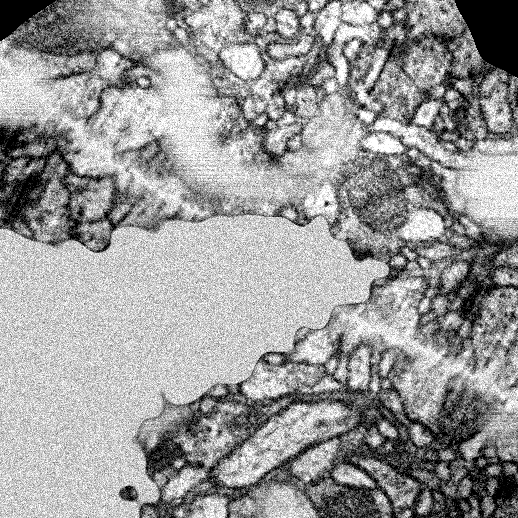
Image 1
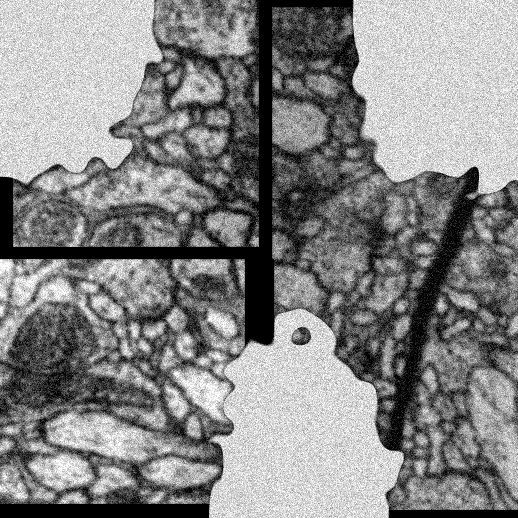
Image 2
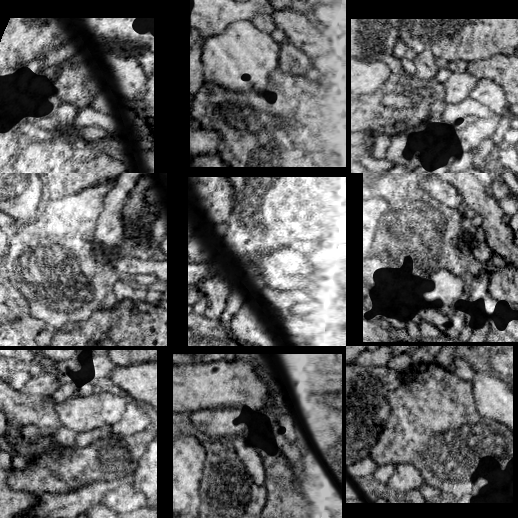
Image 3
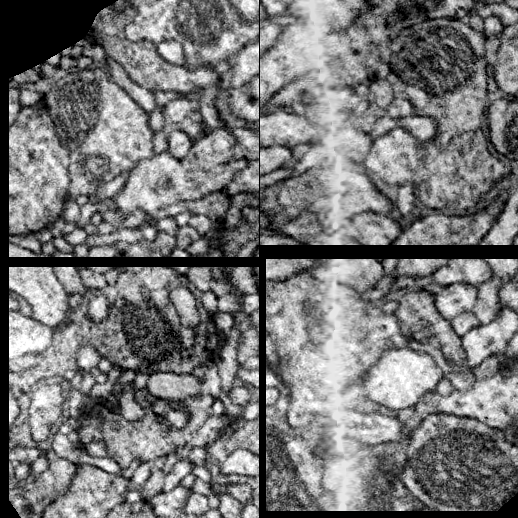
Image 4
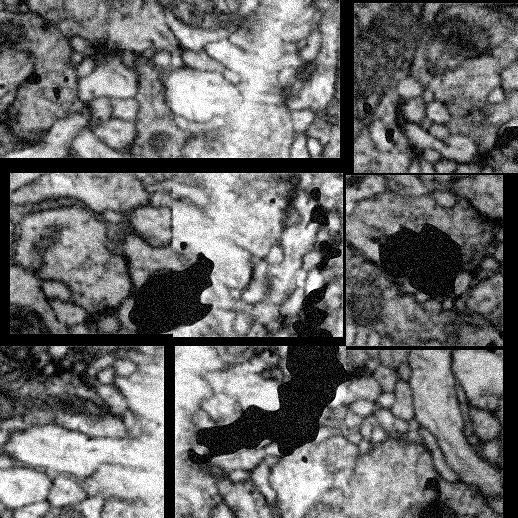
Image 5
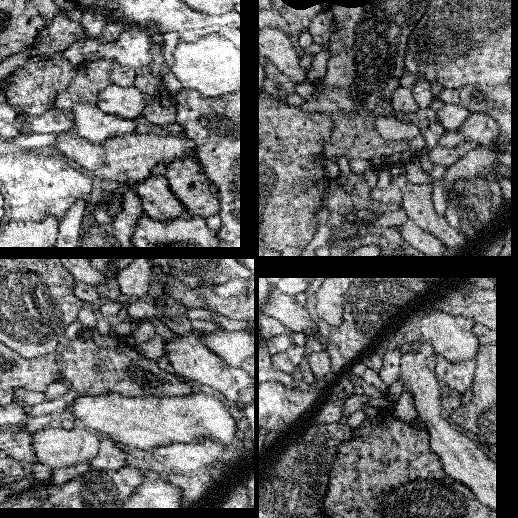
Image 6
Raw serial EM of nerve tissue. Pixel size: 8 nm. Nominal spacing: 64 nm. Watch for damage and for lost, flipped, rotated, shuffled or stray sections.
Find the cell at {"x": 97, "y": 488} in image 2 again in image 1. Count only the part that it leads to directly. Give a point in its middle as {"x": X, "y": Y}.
{"x": 242, "y": 509}

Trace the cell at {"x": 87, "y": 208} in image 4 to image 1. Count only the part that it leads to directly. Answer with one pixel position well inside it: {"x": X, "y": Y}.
{"x": 455, "y": 274}

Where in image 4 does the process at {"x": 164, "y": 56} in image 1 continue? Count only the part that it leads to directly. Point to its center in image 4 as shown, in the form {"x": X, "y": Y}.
{"x": 372, "y": 427}

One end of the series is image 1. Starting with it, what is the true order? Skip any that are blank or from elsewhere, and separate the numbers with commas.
1, 3, 6, 4, 5, 2

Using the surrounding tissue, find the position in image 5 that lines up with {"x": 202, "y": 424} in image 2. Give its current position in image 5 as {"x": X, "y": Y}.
{"x": 139, "y": 429}

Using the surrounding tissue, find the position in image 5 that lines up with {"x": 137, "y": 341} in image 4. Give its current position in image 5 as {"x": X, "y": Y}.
{"x": 382, "y": 300}

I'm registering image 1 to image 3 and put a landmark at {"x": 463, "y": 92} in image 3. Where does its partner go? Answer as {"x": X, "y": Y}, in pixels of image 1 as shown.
{"x": 331, "y": 26}

